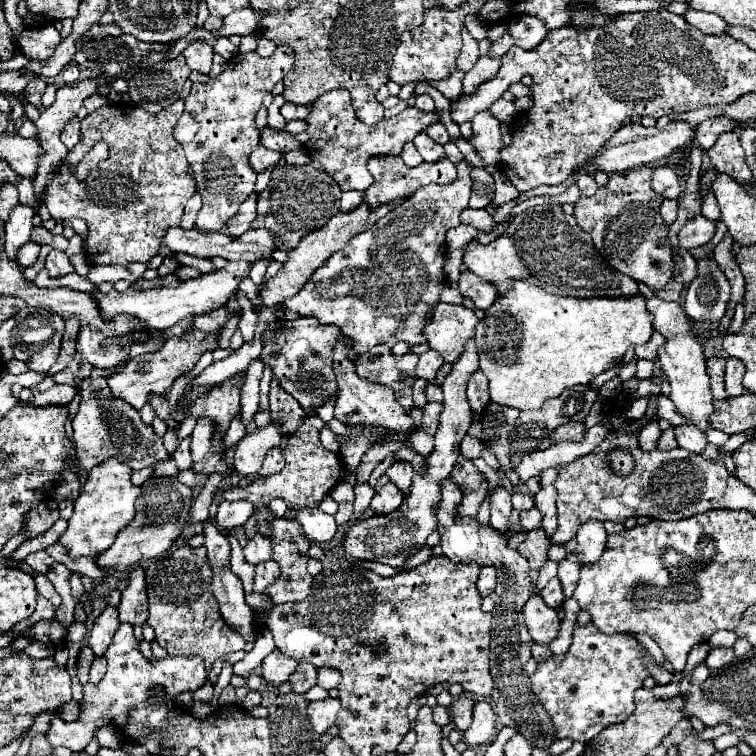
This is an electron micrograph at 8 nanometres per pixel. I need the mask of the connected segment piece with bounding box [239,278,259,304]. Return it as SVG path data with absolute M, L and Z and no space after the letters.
M245 278L245 280L241 280L241 284L239 284L239 290L243 290L245 294L247 294L247 298L251 300L251 304L257 304L257 284L253 284L253 280L251 278Z

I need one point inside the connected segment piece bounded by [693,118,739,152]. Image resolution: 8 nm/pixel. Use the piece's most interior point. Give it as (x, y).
(706, 133)

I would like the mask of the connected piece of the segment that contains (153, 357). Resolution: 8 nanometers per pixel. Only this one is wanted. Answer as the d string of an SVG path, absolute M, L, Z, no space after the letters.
M189 332L189 336L177 336L177 340L167 340L163 350L135 356L117 374L113 374L109 378L113 396L117 396L117 398L129 402L133 408L141 410L149 402L151 394L165 394L165 390L169 390L171 384L179 376L183 376L195 368L195 364L199 362L199 358L205 352L217 350L219 338L221 338L221 332L215 332L213 336L205 336L205 332Z

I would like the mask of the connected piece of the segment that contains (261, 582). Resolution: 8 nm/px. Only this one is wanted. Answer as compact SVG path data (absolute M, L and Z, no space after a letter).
M267 560L255 566L255 582L253 592L263 592L275 578L279 576L279 564L275 560Z

